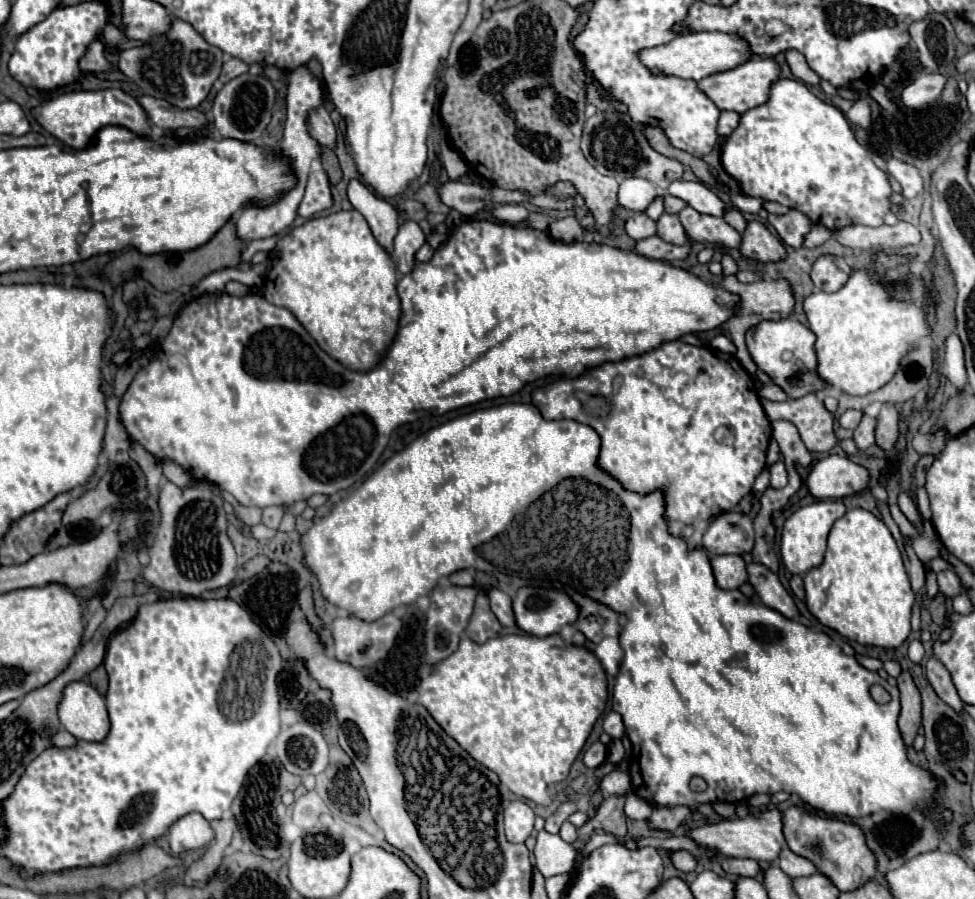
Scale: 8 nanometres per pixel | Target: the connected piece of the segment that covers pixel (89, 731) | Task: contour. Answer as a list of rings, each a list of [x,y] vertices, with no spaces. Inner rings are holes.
[[[71,682],[59,704],[59,720],[77,740],[103,742],[111,722],[103,696],[87,682]]]

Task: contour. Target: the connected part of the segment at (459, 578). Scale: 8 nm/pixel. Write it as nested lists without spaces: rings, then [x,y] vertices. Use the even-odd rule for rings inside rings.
[[[463,570],[463,572],[451,574],[449,582],[453,586],[471,586],[473,584],[473,576],[475,576],[475,570]]]

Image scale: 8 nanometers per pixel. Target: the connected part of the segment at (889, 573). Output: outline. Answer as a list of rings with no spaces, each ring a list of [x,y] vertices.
[[[863,508],[849,510],[843,518],[839,518],[827,540],[827,552],[823,564],[817,568],[811,568],[805,576],[805,592],[807,592],[807,608],[809,612],[827,628],[839,632],[841,636],[869,646],[879,648],[897,648],[901,646],[909,632],[911,632],[911,606],[915,600],[915,594],[909,586],[909,576],[903,566],[901,552],[889,532],[889,528],[871,512]]]

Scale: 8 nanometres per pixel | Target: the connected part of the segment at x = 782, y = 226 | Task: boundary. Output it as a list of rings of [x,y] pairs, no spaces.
[[[789,210],[785,216],[769,214],[769,222],[777,230],[777,234],[781,236],[781,240],[787,246],[793,246],[793,248],[799,248],[803,244],[803,236],[813,226],[811,220],[805,214],[797,212],[797,210]]]

